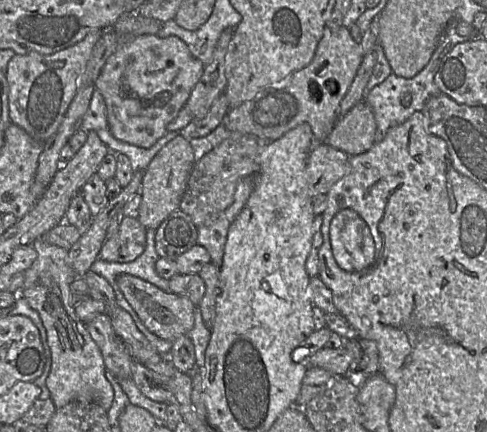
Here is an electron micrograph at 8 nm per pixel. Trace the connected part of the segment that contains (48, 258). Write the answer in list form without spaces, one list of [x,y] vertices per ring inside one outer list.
[[[42,236],[32,246],[37,252],[37,258],[23,272],[19,295],[26,298],[30,306],[39,313],[46,328],[52,355],[51,371],[46,380],[51,399],[57,409],[78,401],[95,403],[108,411],[114,400],[114,389],[106,378],[106,367],[100,348],[71,304],[71,284],[76,280],[76,275],[69,264],[68,250],[48,244]]]

